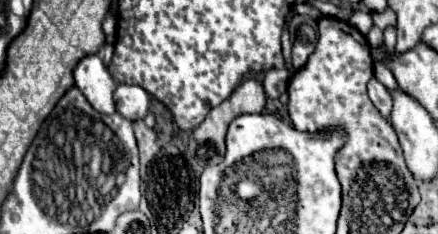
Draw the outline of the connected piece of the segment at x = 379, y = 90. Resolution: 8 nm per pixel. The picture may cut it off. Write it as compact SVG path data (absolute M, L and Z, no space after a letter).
M372 78L368 82L368 96L374 102L374 106L382 112L382 116L388 118L390 116L390 110L392 110L392 98L390 98L388 90L384 88L384 84L378 82L376 78Z

